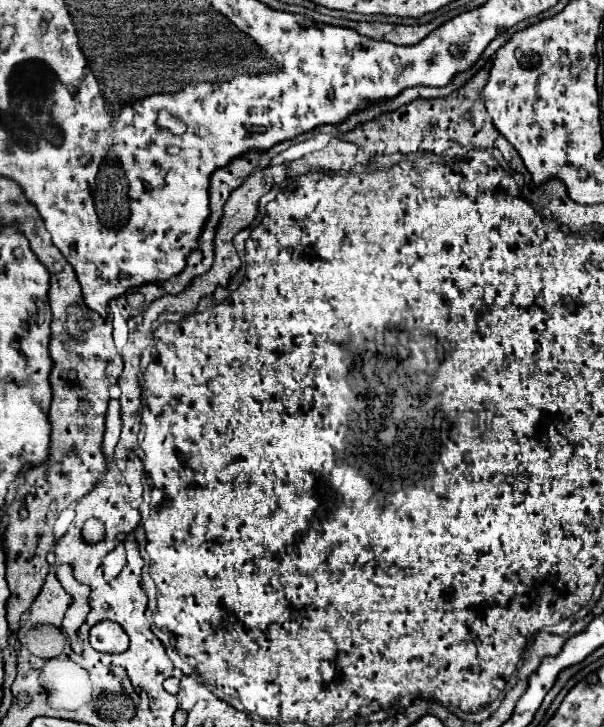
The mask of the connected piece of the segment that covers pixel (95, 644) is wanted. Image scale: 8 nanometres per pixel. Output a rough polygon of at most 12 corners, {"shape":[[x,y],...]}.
{"shape":[[102,620],[90,630],[90,644],[104,654],[128,648],[120,624]]}

